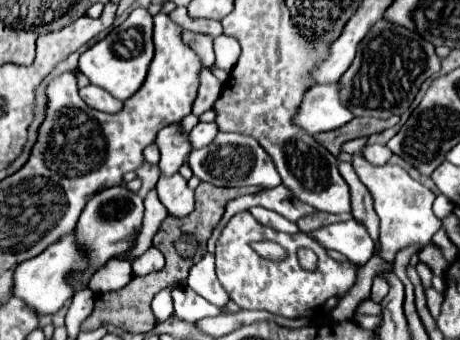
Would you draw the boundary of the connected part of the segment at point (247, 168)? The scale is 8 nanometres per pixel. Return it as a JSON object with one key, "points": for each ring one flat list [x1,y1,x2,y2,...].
{"points":[[219,133,211,145,191,151,187,163,197,179,217,187,241,187,241,185,277,187,281,185,281,177,271,157,265,153,265,149,253,137,245,137,239,133]]}

